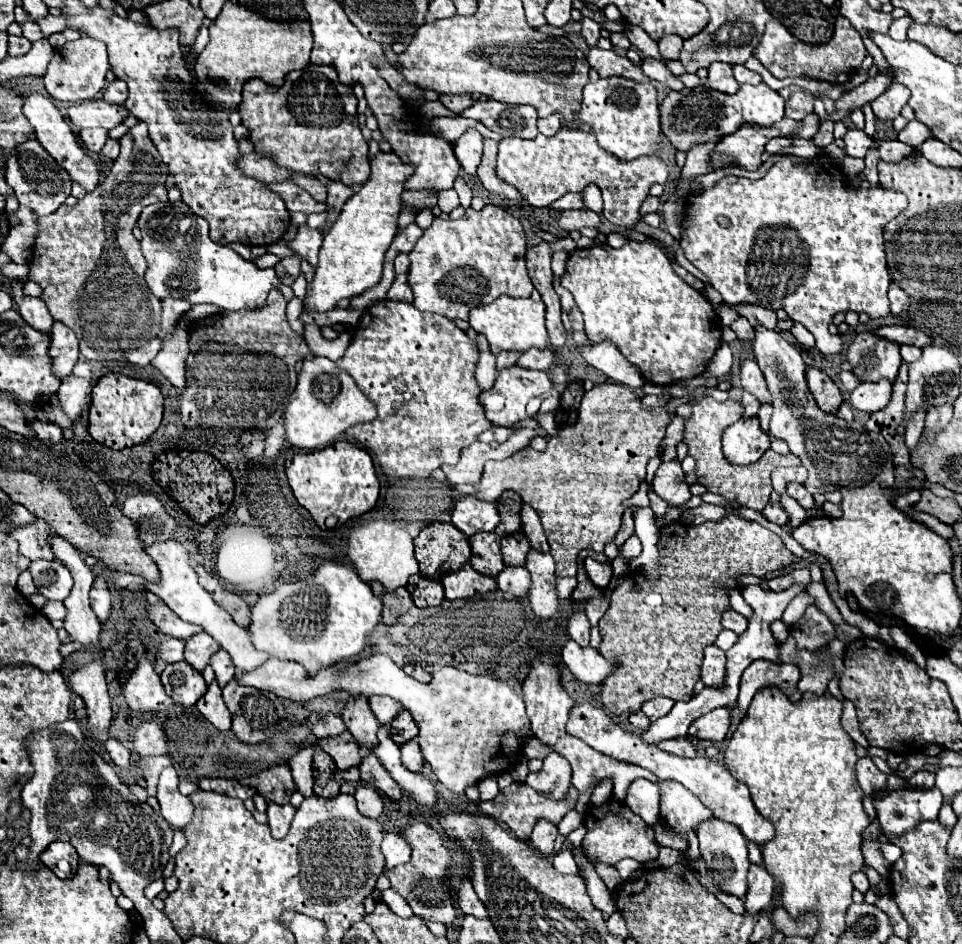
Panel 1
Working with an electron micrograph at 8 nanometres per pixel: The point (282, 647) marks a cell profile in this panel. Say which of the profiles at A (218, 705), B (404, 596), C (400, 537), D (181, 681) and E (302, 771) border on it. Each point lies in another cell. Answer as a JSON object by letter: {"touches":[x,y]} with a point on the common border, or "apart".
{"A":"apart","B":{"touches":[379,597]},"C":{"touches":[358,573]},"D":"apart","E":"apart"}

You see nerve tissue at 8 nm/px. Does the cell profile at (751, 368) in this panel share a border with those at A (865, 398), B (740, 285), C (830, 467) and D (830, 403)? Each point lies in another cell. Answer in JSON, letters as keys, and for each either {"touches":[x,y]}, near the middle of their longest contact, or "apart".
{"A":"apart","B":"apart","C":{"touches":[764,376]},"D":"apart"}

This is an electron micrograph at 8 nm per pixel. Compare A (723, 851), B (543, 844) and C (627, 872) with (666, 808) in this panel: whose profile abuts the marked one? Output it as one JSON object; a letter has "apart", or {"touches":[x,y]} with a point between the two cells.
{"A":{"touches":[702,821]},"B":"apart","C":"apart"}

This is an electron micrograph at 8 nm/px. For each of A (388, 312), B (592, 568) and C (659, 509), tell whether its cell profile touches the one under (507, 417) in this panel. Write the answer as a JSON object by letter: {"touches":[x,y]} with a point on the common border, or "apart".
{"A":{"touches":[483,409]},"B":"apart","C":"apart"}

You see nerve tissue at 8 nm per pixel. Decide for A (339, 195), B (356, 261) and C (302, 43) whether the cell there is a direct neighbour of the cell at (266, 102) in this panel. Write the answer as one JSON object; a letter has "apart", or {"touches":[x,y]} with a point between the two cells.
{"A":{"touches":[342,183]},"B":{"touches":[369,174]},"C":{"touches":[269,83]}}

